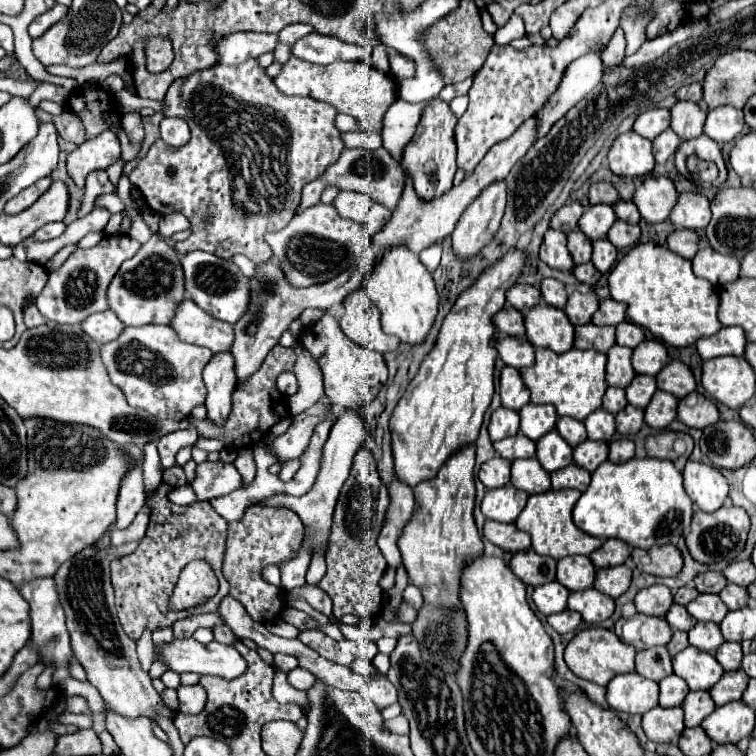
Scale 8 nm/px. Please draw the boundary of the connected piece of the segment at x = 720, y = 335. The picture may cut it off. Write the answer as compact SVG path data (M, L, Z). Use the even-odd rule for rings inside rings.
M722 327L716 335L704 337L696 341L698 355L702 359L712 359L712 357L722 357L722 355L744 355L746 347L746 337L742 327Z

